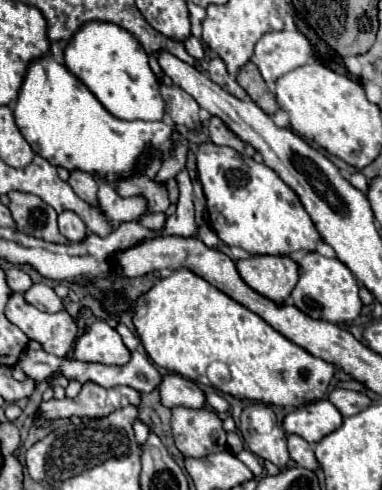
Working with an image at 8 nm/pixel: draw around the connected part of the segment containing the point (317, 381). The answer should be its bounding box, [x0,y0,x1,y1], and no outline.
[133,269,335,407]

